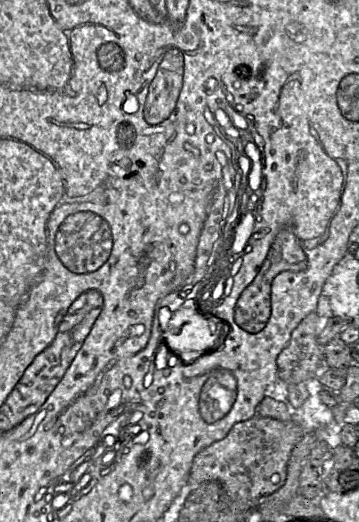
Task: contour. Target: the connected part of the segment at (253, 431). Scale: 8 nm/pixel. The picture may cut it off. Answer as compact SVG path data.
M256 415L239 422L226 437L204 448L194 457L188 484L216 481L234 502L261 500L284 485L290 455L303 436L304 430L293 421Z

